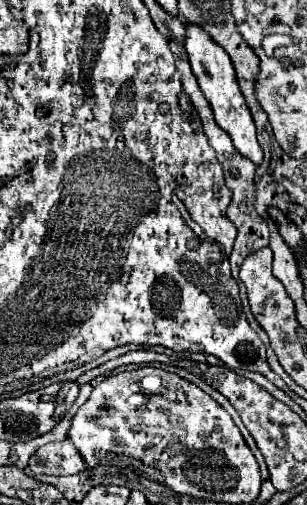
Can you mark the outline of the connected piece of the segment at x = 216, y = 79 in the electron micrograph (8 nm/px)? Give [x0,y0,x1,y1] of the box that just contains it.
[184,23,264,165]

